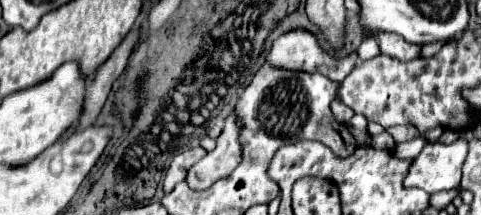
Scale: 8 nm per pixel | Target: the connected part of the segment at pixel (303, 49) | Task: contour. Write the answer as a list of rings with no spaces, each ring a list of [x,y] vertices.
[[[298,28],[298,30],[290,30],[286,34],[282,34],[280,38],[274,40],[274,46],[270,50],[270,54],[266,56],[266,60],[278,68],[288,68],[288,70],[304,70],[304,72],[320,72],[320,74],[326,74],[330,80],[334,82],[342,82],[350,70],[354,68],[354,64],[358,62],[358,54],[352,52],[344,58],[336,58],[332,52],[328,52],[322,42],[318,40],[316,34],[304,30],[304,28]]]

